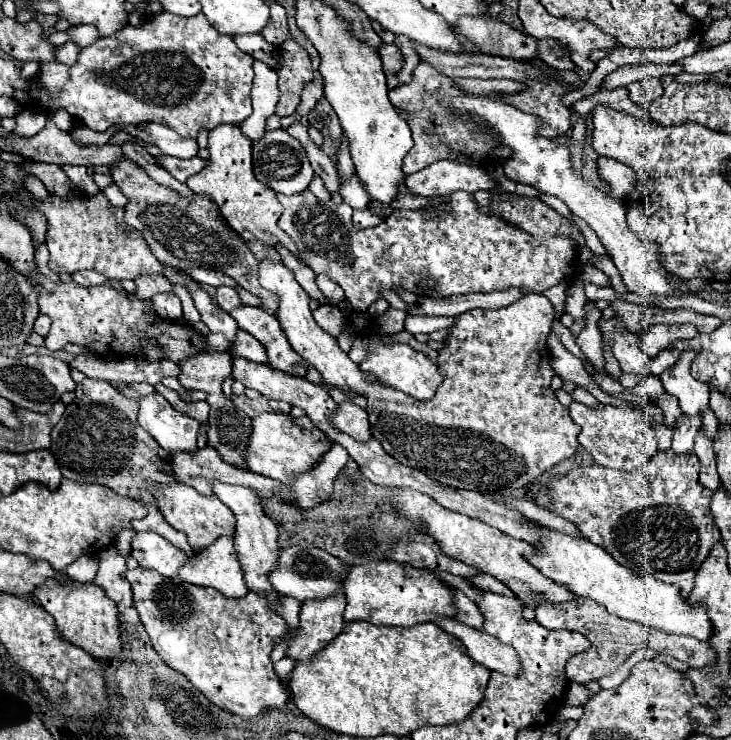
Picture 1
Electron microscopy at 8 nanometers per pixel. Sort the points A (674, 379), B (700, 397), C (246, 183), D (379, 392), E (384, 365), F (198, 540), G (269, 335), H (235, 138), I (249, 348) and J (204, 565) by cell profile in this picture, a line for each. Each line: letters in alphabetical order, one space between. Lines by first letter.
A B
C H
D
E
F
G
I
J

